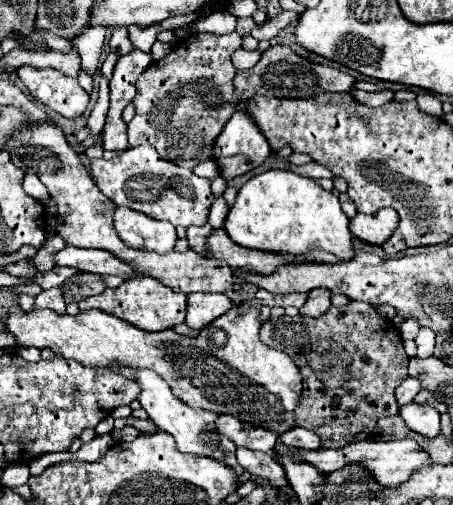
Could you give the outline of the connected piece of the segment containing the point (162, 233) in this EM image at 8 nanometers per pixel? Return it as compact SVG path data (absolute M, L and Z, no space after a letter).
M126 207L116 209L114 227L120 239L132 249L168 253L178 241L178 235L172 231L172 225L168 221L156 221Z

